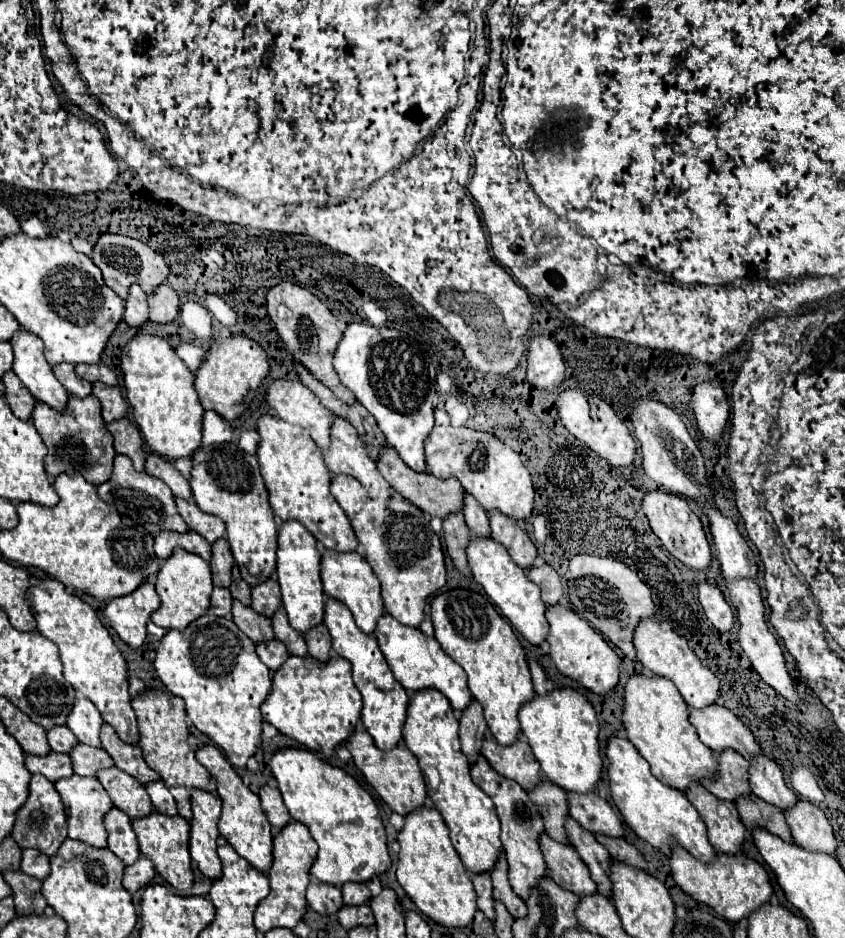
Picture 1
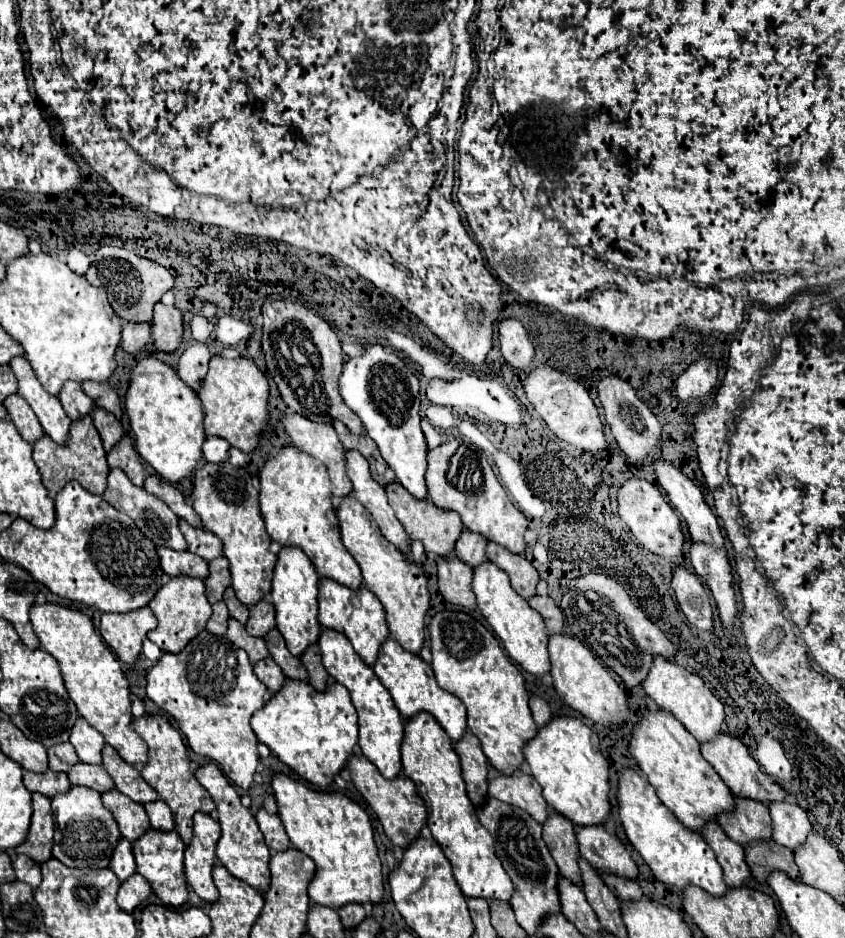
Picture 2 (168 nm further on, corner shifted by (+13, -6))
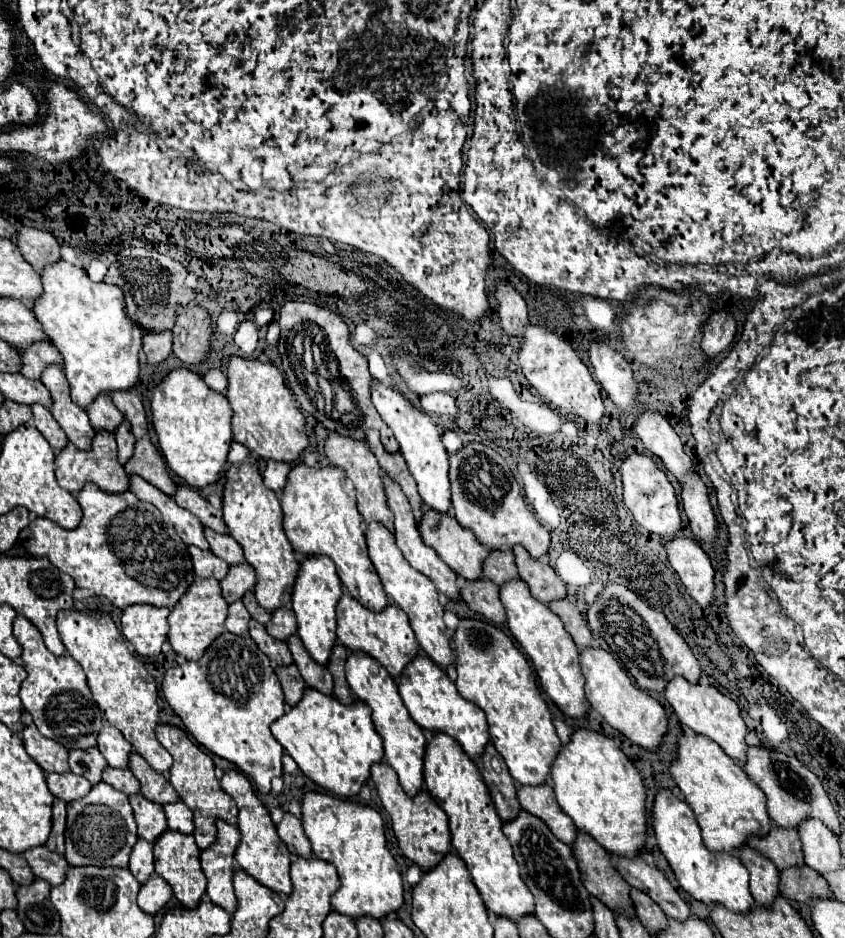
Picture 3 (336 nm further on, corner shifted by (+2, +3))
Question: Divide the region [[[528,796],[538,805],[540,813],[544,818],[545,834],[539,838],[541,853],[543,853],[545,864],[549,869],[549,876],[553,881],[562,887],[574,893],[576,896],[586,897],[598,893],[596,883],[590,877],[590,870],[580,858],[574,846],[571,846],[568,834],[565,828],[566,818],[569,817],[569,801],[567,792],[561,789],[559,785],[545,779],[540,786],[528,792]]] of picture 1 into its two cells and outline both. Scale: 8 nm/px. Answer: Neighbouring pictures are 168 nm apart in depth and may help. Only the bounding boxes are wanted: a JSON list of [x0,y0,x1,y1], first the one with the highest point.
[[528,779,571,845],[539,834,598,897]]

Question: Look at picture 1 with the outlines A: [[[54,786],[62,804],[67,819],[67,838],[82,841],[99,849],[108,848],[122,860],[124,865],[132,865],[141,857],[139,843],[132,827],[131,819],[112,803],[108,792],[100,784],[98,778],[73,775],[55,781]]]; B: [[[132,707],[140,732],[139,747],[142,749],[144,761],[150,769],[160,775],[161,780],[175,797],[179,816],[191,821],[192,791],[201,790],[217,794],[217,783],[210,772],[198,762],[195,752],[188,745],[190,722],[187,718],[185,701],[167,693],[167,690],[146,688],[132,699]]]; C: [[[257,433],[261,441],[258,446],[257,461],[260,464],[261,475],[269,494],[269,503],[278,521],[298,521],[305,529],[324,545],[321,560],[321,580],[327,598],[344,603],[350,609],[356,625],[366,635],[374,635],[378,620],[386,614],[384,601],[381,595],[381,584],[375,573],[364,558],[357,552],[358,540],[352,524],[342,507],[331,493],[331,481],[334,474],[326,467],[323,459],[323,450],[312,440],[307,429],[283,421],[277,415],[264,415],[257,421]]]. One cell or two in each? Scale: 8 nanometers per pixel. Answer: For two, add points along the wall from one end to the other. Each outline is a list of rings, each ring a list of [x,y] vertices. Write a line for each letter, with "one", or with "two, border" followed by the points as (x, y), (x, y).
A: two, border (114, 807), (111, 807), (104, 814), (103, 818), (107, 847)
B: one
C: two, border (325, 550), (331, 549), (338, 552), (356, 551)

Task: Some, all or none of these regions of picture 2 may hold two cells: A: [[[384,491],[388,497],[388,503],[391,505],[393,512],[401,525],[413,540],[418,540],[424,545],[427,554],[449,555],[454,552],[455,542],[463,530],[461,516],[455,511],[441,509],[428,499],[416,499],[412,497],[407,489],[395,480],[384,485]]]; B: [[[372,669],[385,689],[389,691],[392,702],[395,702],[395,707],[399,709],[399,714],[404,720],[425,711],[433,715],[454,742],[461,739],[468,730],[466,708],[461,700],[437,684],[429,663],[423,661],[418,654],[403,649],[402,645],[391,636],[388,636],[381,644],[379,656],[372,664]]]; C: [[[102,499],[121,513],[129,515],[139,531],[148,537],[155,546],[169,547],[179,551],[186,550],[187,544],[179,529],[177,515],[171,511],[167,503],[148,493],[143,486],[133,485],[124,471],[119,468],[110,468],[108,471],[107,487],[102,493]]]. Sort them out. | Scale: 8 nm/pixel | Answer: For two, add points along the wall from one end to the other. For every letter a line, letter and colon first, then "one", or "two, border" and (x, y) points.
A: one
B: one
C: one

